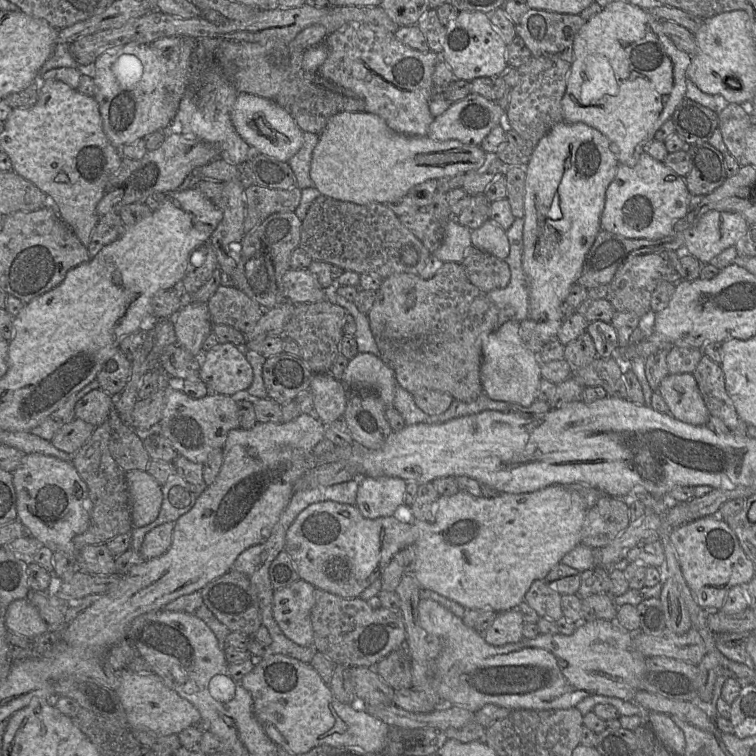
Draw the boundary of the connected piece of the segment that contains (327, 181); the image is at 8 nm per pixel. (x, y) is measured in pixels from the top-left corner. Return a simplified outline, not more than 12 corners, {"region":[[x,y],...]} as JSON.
{"region":[[332,116],[313,150],[321,195],[386,203],[480,168],[459,140]]}

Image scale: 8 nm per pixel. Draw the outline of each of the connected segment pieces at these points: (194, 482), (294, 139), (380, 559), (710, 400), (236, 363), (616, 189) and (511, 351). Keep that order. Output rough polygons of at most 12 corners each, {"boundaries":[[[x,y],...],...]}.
{"boundaries":[[[179,455],[175,474],[162,485],[158,517],[131,530],[141,549],[153,528],[175,523],[207,488],[204,464]],[[239,93],[231,120],[260,153],[288,162],[303,131],[274,100]],[[309,505],[286,533],[299,578],[357,598],[411,522]],[[703,356],[692,375],[710,415],[747,435],[721,365]],[[218,343],[202,351],[198,374],[212,393],[250,387],[243,347]],[[645,152],[619,163],[601,230],[670,235],[689,211],[684,178]],[[507,321],[482,346],[492,400],[529,407],[542,364]]]}

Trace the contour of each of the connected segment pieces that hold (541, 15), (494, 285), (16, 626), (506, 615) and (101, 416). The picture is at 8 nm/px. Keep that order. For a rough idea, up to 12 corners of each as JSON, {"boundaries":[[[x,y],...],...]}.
{"boundaries":[[[530,8],[516,24],[534,57],[573,61],[580,14]],[[473,246],[461,262],[468,280],[488,293],[511,279],[508,263]],[[27,598],[8,606],[8,631],[30,639],[47,632]],[[518,608],[500,612],[483,633],[492,646],[520,642],[525,622]],[[93,389],[75,405],[75,417],[104,423],[113,397]]]}

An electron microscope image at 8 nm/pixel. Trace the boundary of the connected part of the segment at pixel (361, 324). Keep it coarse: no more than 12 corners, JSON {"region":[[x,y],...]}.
{"region":[[334,290],[327,299],[343,307],[356,323],[358,352],[380,357],[367,314]]}

